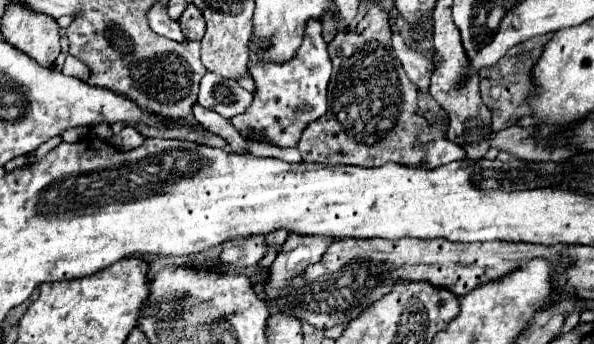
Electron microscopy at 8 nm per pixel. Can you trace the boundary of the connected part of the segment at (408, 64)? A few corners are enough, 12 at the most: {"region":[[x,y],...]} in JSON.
{"region":[[402,34],[392,36],[396,56],[420,92],[428,92],[430,52],[404,46]]}

